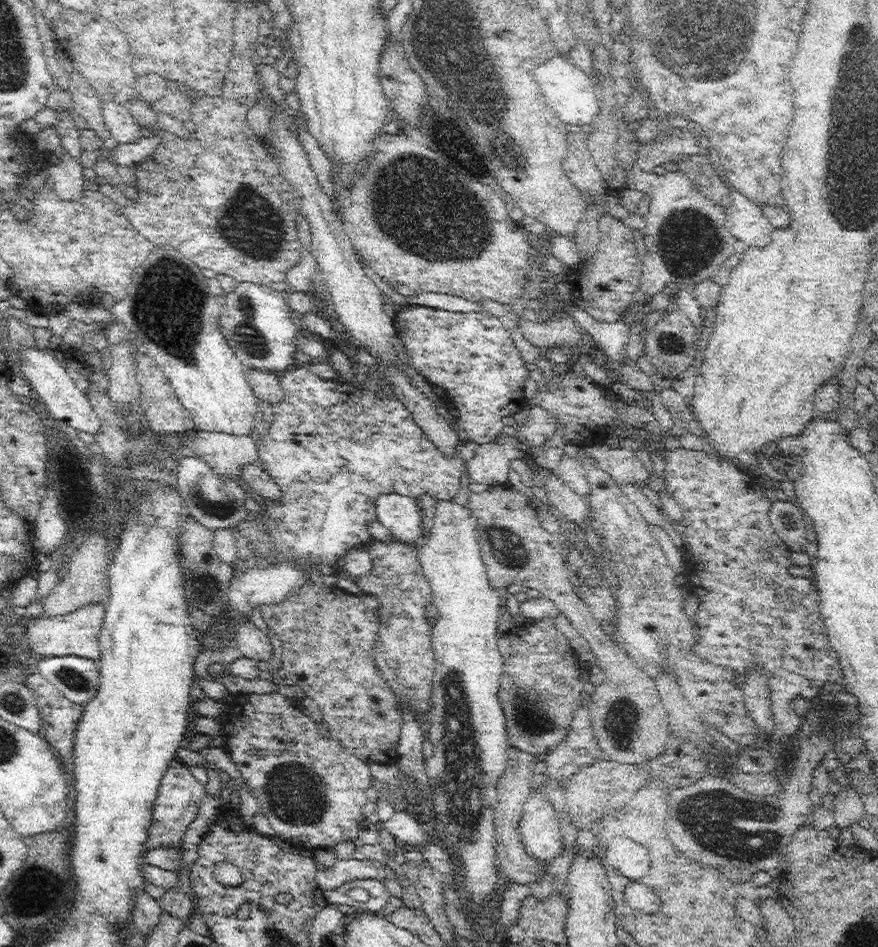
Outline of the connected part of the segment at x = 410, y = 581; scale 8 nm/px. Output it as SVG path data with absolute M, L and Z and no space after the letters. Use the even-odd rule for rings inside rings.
M372 538L364 547L370 555L371 565L365 573L356 575L353 578L361 595L374 596L374 600L378 602L376 609L378 628L371 648L372 662L383 683L388 686L399 710L411 712L414 720L424 722L424 718L429 720L432 708L434 708L434 703L432 703L435 683L433 674L436 670L436 657L432 646L434 629L432 624L428 622L430 620L428 606L433 604L434 596L420 562L421 548L415 547L410 542L400 544L396 538L390 538L386 541Z

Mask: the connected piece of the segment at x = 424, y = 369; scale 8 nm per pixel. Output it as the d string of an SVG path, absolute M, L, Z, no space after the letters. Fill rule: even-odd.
M407 304L399 309L395 319L397 323L398 336L400 336L405 344L406 352L412 362L411 367L415 370L420 370L421 374L426 376L426 380L432 386L433 390L436 390L435 393L442 402L442 405L447 408L450 415L457 417L459 420L459 426L463 427L465 432L468 433L469 441L476 443L476 445L481 445L482 443L493 443L498 436L498 432L500 432L503 427L502 420L504 420L504 416L519 416L518 410L520 410L526 400L523 396L524 376L526 376L526 373L530 370L530 366L526 365L526 363L522 361L520 352L516 348L508 332L505 330L504 325L502 325L502 322L486 310L483 312L462 313L441 310L440 308L434 308L432 306L410 306Z

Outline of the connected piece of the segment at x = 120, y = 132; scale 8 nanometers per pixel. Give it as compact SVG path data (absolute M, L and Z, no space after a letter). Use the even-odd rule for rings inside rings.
M102 100L101 114L109 136L116 145L133 143L141 138L141 126L132 118L125 105L118 101Z

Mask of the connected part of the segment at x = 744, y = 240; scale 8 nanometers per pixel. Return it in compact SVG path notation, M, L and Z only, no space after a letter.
M732 188L732 202L725 208L725 225L741 240L742 245L767 245L772 226L757 201Z

